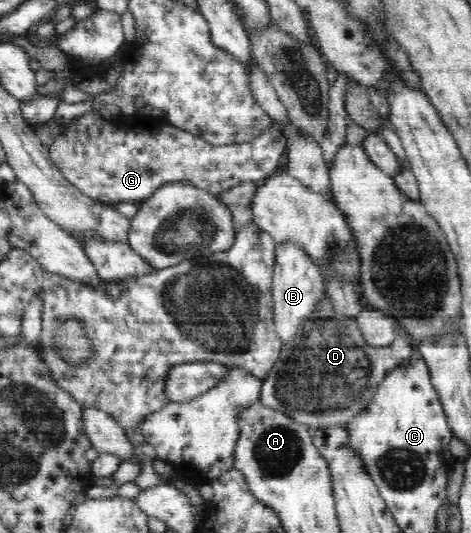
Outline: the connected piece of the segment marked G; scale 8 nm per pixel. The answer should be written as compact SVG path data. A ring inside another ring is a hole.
M95 110L73 119L55 136L50 149L51 161L73 187L83 195L103 204L142 202L156 189L172 181L189 182L199 189L219 194L250 181L261 182L275 175L281 157L288 149L279 127L269 128L251 142L211 145L199 136L169 125L163 131L147 127L141 131L125 129L114 119L106 120Z

